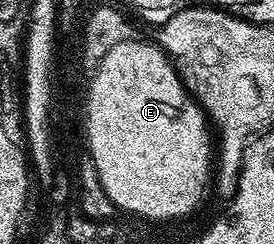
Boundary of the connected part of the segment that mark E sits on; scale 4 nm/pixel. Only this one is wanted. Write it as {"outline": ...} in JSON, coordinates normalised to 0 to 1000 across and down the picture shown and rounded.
{"outline":[[[500,160],[467,164],[460,176],[423,184],[423,201],[394,201],[387,230],[358,246],[358,275],[307,393],[314,582],[325,590],[343,689],[358,701],[365,758],[434,869],[471,873],[478,885],[515,889],[536,906],[650,898],[661,881],[686,877],[734,824],[737,795],[759,783],[759,754],[774,734],[774,537],[737,443],[693,402],[693,377],[679,369],[661,307],[639,291],[635,262],[620,254],[606,213],[558,172],[547,172],[551,180],[526,172]]]}

